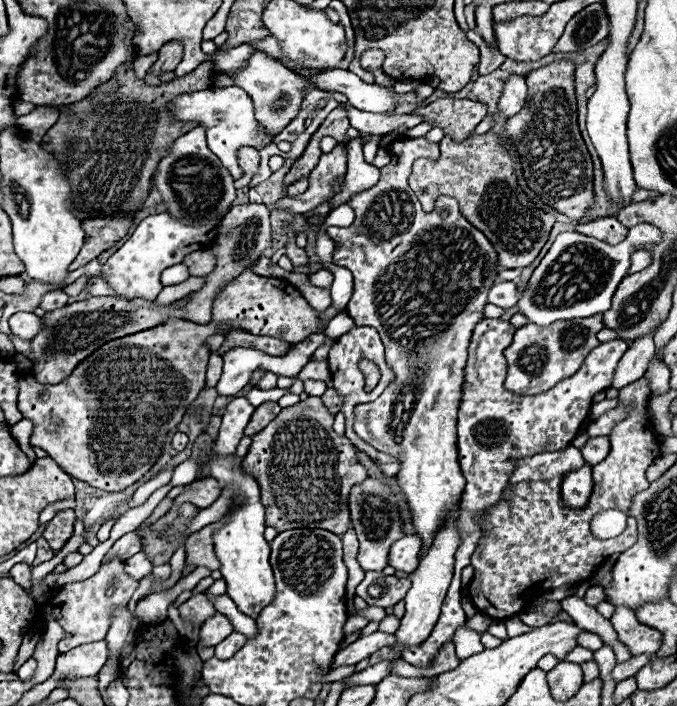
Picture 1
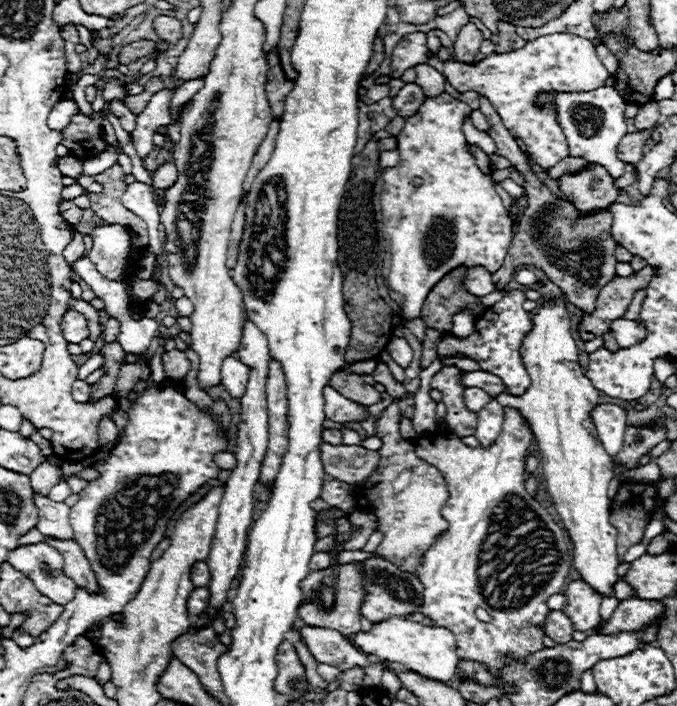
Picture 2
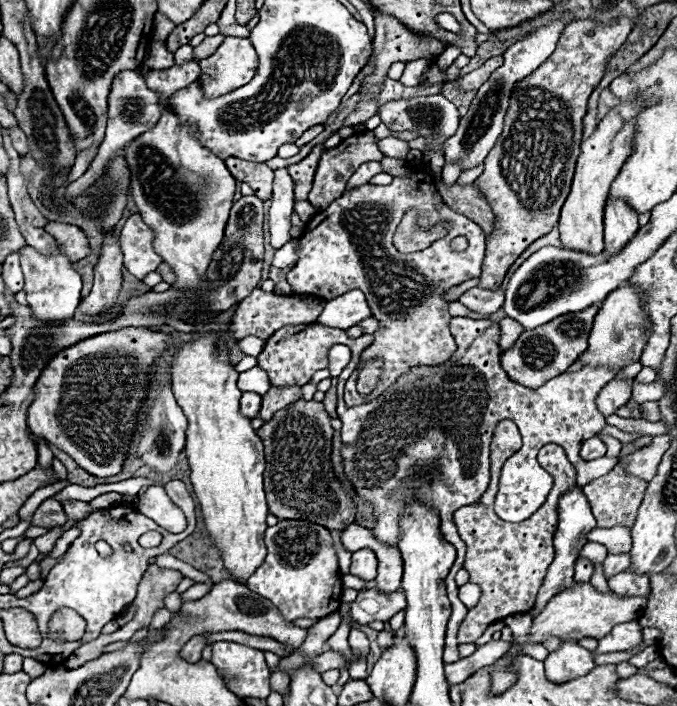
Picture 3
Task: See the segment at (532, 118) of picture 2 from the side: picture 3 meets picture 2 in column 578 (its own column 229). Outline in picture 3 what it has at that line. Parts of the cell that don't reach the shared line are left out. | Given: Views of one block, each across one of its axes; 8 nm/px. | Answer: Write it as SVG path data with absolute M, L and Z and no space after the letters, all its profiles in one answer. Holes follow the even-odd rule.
M226 36L224 42L220 44L220 48L210 58L200 60L200 68L202 68L202 76L198 82L204 90L204 94L208 98L216 98L216 96L222 96L222 94L236 90L238 86L244 86L246 82L250 82L250 78L254 78L254 74L258 70L258 56L248 38Z

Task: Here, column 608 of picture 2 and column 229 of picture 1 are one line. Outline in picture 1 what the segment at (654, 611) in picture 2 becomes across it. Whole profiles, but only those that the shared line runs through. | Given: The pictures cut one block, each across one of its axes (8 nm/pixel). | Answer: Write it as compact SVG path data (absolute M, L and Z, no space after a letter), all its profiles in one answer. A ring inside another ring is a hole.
M218 612L218 614L214 614L212 618L208 618L208 620L202 624L198 644L202 644L202 646L216 646L216 644L222 642L232 630L234 630L234 628L232 628L230 618Z

